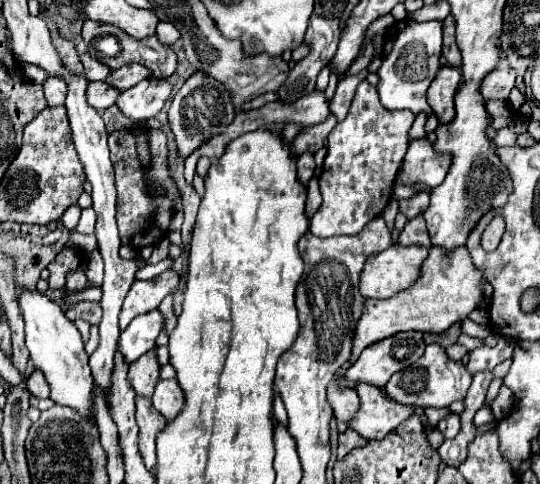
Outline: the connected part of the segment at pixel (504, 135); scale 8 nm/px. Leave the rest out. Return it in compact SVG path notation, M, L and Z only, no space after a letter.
M501 128L491 142L493 142L495 146L513 146L515 140L517 140L517 134L515 134L511 128Z

